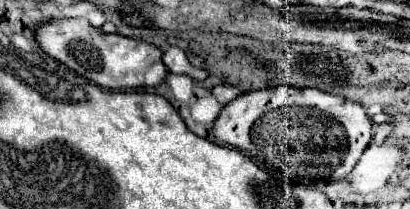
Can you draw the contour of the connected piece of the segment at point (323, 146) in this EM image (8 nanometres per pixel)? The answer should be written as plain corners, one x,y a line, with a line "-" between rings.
278,86
256,92
244,92
238,98
234,98
222,108
218,118
214,120
212,134
216,136
216,140
250,154
266,168
278,168
290,174
292,180
300,184
316,184
340,180
348,172
352,172
352,168
356,166
362,152
372,140
372,120
358,102
352,102
344,96
336,96
314,88

